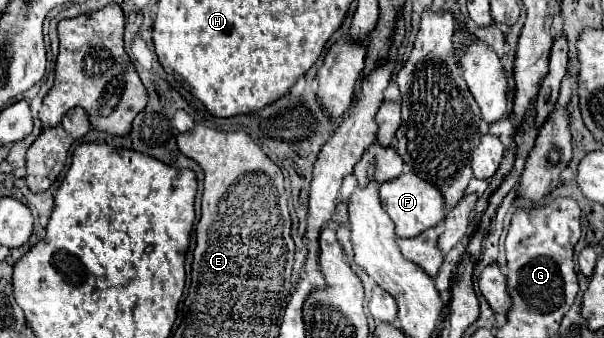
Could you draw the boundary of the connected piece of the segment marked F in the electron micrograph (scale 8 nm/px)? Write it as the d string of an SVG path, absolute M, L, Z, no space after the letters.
M402 173L400 177L382 183L380 199L384 211L390 215L390 219L396 225L398 237L416 237L426 229L442 223L442 219L446 217L444 195L440 193L440 189L436 189L436 185L428 185L428 181L416 177L416 173Z

